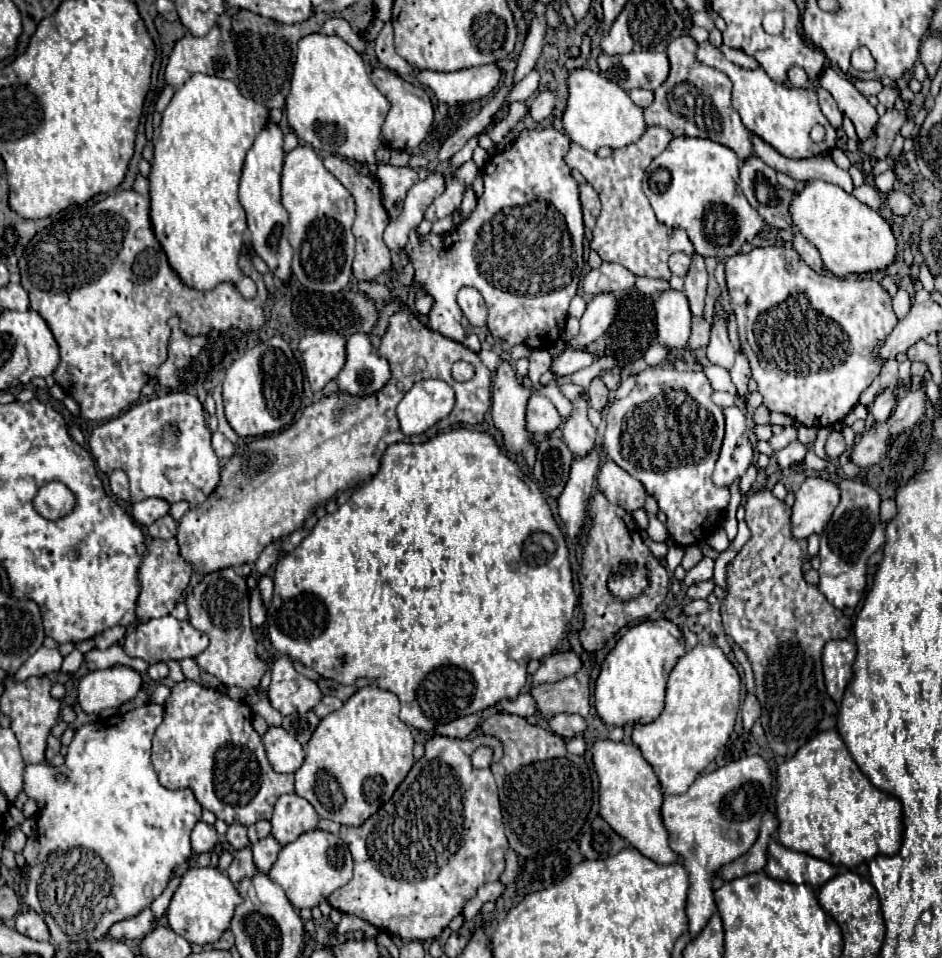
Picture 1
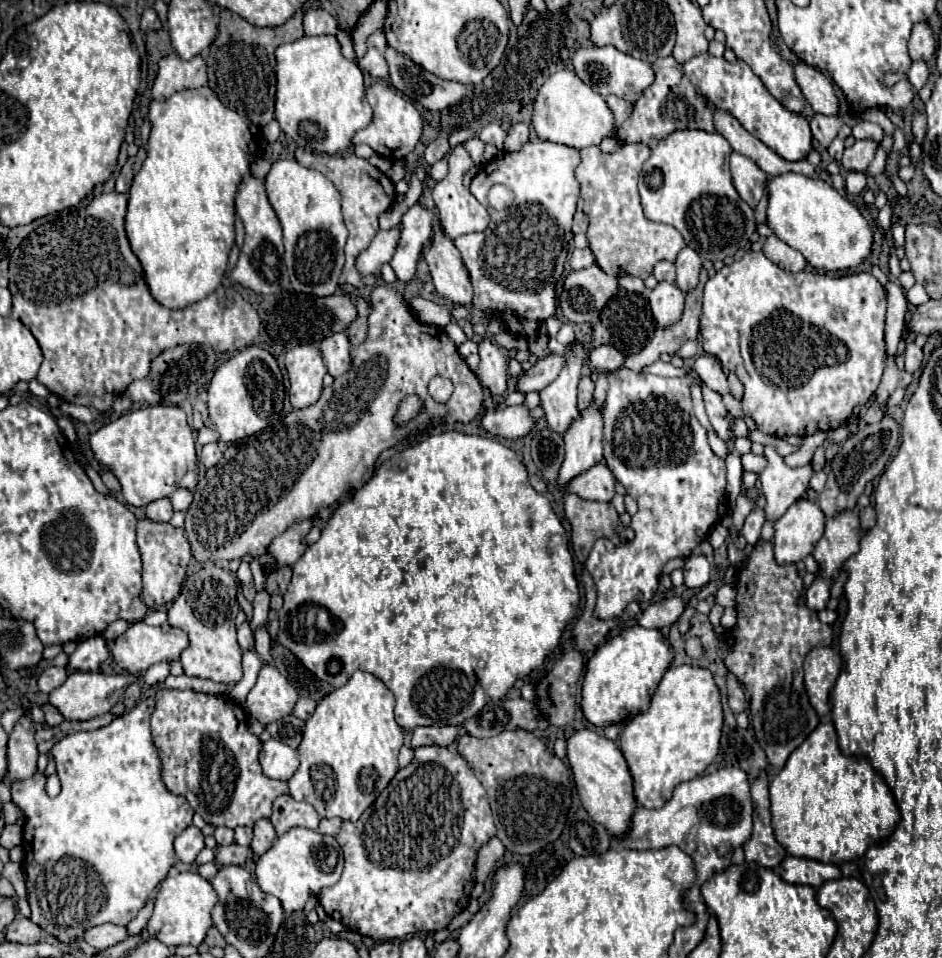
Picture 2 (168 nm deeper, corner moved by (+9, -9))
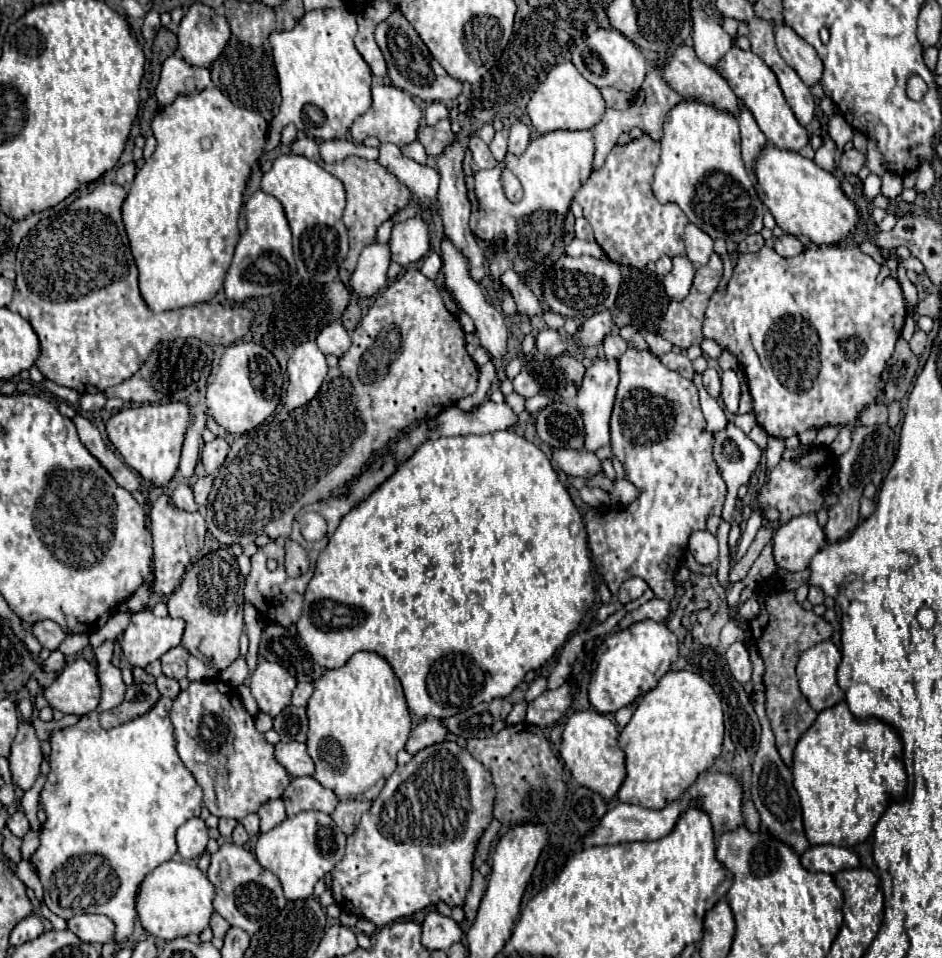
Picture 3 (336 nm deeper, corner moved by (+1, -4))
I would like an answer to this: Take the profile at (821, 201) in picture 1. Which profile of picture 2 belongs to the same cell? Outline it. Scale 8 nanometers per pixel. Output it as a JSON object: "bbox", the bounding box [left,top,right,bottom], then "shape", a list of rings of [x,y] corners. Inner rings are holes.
{"bbox":[767,174,873,272],"shape":[[[783,174],[769,180],[767,222],[777,238],[799,250],[811,268],[839,272],[863,264],[873,250],[873,230],[865,216],[833,186],[803,174]]]}

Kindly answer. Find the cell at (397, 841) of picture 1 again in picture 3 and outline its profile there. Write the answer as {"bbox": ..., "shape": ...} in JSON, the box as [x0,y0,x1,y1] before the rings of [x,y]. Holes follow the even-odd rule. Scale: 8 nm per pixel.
{"bbox":[333,741,495,929],"shape":[[[443,741],[421,749],[407,765],[397,767],[387,779],[371,809],[363,813],[359,829],[347,837],[343,861],[333,869],[333,897],[341,911],[373,921],[379,929],[401,917],[447,901],[451,907],[463,905],[473,873],[473,853],[485,827],[493,819],[495,787],[491,773],[473,759],[467,749],[453,741]]]}

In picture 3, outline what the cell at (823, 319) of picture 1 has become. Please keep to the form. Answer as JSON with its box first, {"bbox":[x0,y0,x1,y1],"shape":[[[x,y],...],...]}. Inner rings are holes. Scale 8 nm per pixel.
{"bbox":[703,245,907,439],"shape":[[[853,245],[809,247],[795,257],[781,257],[771,247],[739,255],[727,291],[711,297],[703,321],[703,335],[737,357],[747,375],[757,423],[769,435],[787,439],[809,427],[849,425],[863,407],[875,401],[881,371],[893,355],[907,315],[899,281],[891,275],[879,281],[879,271],[881,265]],[[759,315],[763,315],[763,321],[771,319],[763,325],[767,331],[773,331],[773,345],[769,343],[763,353],[757,353],[751,339],[751,327],[759,323]]]}

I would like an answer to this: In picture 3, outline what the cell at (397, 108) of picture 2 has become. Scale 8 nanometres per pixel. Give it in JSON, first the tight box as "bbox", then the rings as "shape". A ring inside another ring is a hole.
{"bbox":[349,85,423,147],"shape":[[[375,85],[371,89],[371,107],[369,107],[369,111],[359,115],[353,121],[349,133],[351,133],[355,143],[361,143],[365,137],[373,135],[381,143],[387,141],[387,143],[395,143],[397,147],[405,147],[405,145],[409,145],[411,141],[417,139],[417,127],[421,125],[421,121],[423,121],[423,113],[407,91],[397,89],[393,85]]]}

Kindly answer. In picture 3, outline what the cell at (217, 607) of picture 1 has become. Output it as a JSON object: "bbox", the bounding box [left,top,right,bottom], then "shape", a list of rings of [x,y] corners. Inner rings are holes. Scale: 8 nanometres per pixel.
{"bbox":[167,547,243,671],"shape":[[[219,547],[199,557],[183,575],[181,585],[169,595],[167,609],[171,617],[185,621],[181,645],[197,659],[209,661],[217,671],[227,669],[239,657],[239,635],[243,631],[243,577],[235,555]]]}

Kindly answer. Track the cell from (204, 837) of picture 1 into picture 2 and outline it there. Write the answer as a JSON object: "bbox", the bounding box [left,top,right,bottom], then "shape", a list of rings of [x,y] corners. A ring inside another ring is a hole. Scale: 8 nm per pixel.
{"bbox":[175,826,205,864],"shape":[[[187,826],[175,840],[175,852],[177,852],[177,858],[185,864],[193,864],[195,856],[205,848],[205,842],[203,842],[203,834],[199,828],[195,826]]]}

